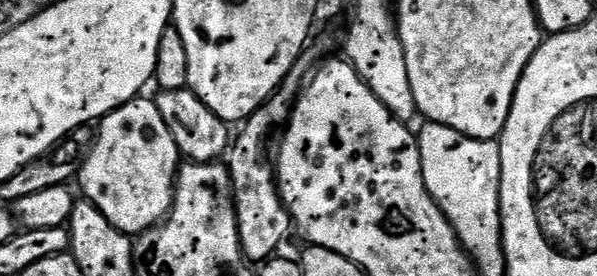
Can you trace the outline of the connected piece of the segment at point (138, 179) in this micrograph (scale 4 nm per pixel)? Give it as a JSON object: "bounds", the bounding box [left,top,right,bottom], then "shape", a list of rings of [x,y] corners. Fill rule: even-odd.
{"bounds":[78,97,182,237],"shape":[[[134,97],[117,111],[99,120],[94,142],[80,164],[78,184],[84,190],[83,198],[97,207],[122,233],[139,237],[151,231],[157,223],[164,222],[168,210],[172,207],[172,192],[176,186],[176,173],[182,166],[182,156],[178,145],[174,145],[174,137],[170,137],[170,129],[166,129],[166,121],[162,121],[162,113],[158,113],[158,105],[151,98]]]}

